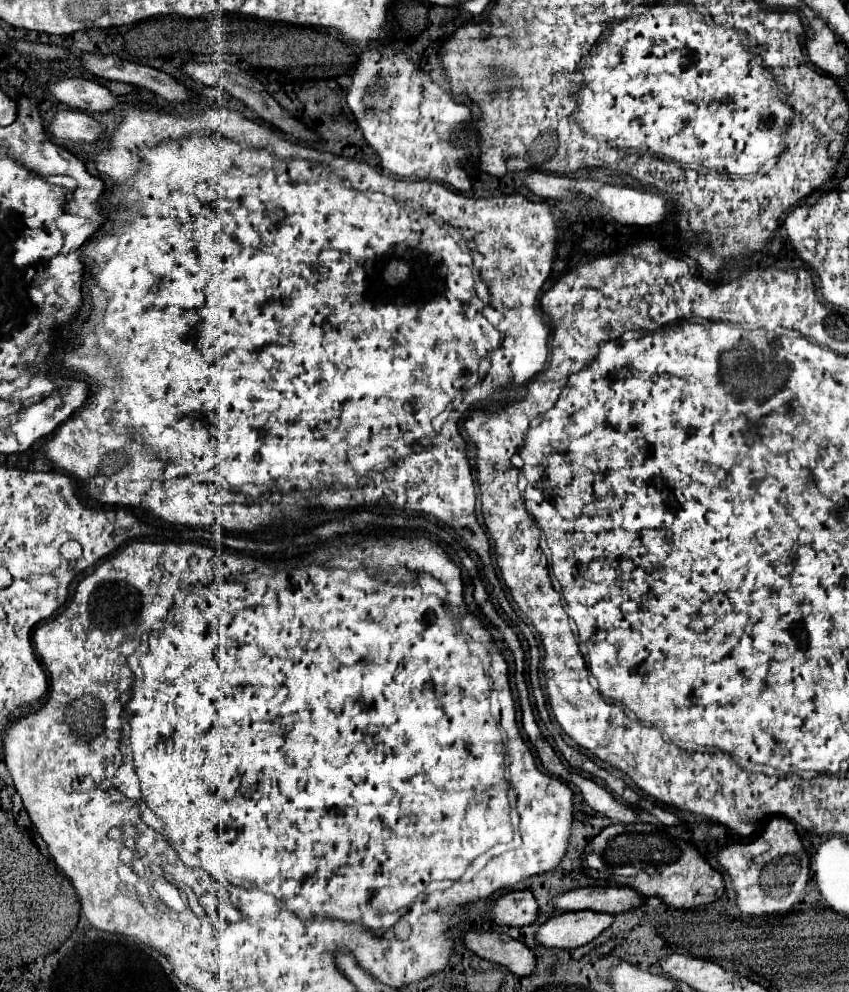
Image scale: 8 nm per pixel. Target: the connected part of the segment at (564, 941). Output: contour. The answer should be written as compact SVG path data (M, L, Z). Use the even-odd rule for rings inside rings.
M576 911L554 915L546 923L540 925L536 933L536 941L550 949L574 949L590 943L598 937L606 927L610 927L610 913L596 911Z

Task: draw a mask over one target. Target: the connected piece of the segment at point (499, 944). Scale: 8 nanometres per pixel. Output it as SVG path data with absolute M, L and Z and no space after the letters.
M466 931L462 943L478 957L510 969L514 975L530 975L534 969L534 953L520 941L502 933Z

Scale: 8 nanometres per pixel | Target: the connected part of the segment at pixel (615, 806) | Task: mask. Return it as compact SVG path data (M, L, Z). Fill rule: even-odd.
M576 777L576 787L580 787L582 797L586 799L586 803L596 809L598 813L610 817L610 819L618 819L622 823L632 823L636 819L634 811L622 803L618 803L604 787L600 787L598 783L594 783L592 779L586 777Z

